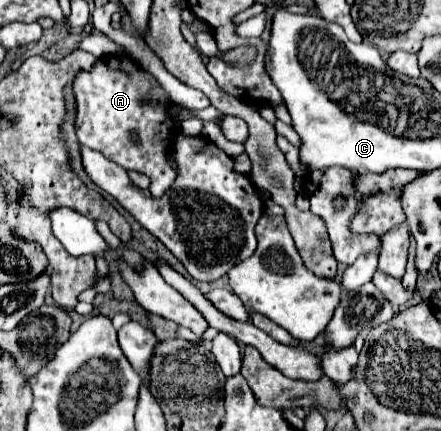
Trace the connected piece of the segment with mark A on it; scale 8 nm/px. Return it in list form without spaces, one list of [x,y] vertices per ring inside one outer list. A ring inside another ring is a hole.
[[[103,57],[97,61],[93,71],[79,73],[73,83],[77,99],[77,137],[81,145],[103,153],[107,159],[119,163],[127,171],[139,171],[149,175],[149,191],[153,197],[161,197],[175,181],[175,171],[167,165],[159,169],[157,161],[165,159],[169,151],[169,137],[173,121],[167,115],[169,95],[159,87],[151,73],[143,71],[131,57]],[[135,129],[141,145],[129,141],[129,131]],[[147,161],[151,167],[147,167]]]

